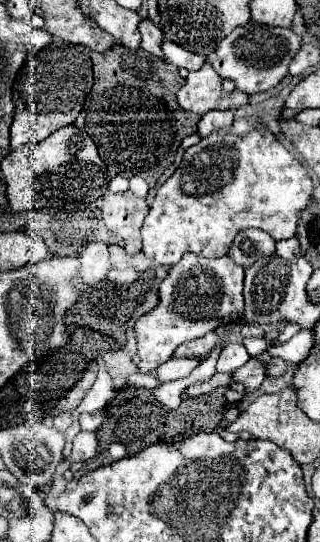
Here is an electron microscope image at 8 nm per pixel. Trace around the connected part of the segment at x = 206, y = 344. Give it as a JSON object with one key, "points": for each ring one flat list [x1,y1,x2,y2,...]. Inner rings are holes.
{"points":[[209,331,207,335,199,337,199,339,193,339,193,341,187,341,187,343,183,343,183,345,179,345,179,347,175,349,175,355,177,355,177,357,187,357,187,355,207,357,209,351,211,351,213,347,217,347,217,343,219,343,217,331]]}

